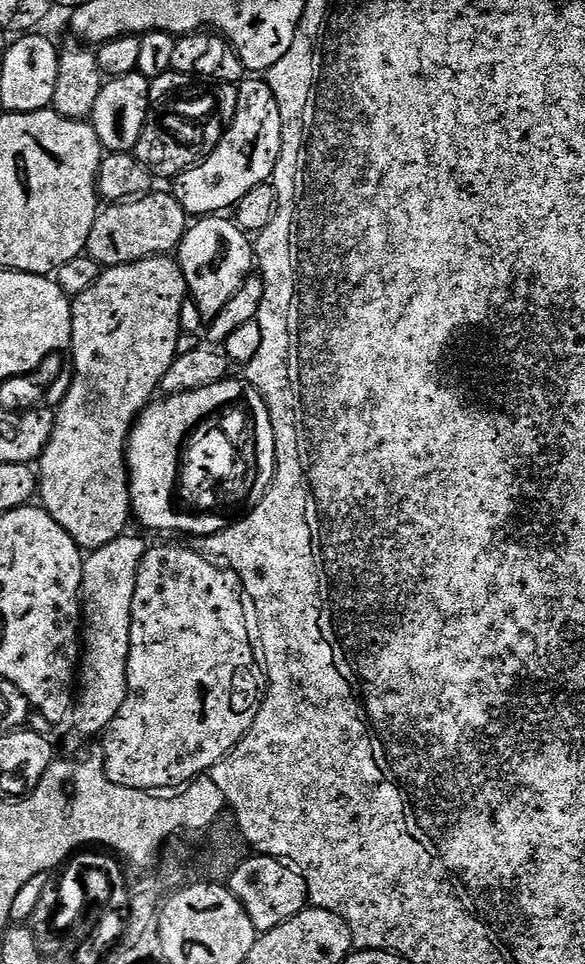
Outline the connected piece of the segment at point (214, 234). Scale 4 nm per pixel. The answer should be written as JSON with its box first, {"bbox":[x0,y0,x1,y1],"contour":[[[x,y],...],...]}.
{"bbox":[178,214,254,321],"contour":[[[213,214],[200,219],[188,229],[178,249],[178,263],[189,293],[199,301],[205,321],[212,321],[222,306],[238,294],[242,282],[254,272],[254,244],[249,233],[236,224],[235,219]]]}

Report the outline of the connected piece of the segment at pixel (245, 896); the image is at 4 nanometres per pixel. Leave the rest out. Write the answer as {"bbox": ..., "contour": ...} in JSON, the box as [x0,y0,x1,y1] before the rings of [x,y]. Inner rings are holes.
{"bbox":[230,855,309,934],"contour":[[[249,855],[242,866],[234,870],[230,891],[236,895],[246,914],[250,914],[250,922],[254,922],[260,934],[274,930],[274,926],[282,926],[282,922],[290,922],[290,918],[309,907],[308,887],[303,872],[274,856]]]}

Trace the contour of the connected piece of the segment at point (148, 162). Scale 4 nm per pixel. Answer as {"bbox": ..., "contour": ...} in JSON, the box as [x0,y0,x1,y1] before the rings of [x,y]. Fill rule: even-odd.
{"bbox":[134,90,225,178],"contour":[[[207,90],[197,96],[190,95],[169,99],[148,113],[148,121],[142,130],[142,138],[138,138],[134,155],[141,164],[147,166],[153,177],[175,178],[202,163],[218,146],[225,131],[213,93]]]}

